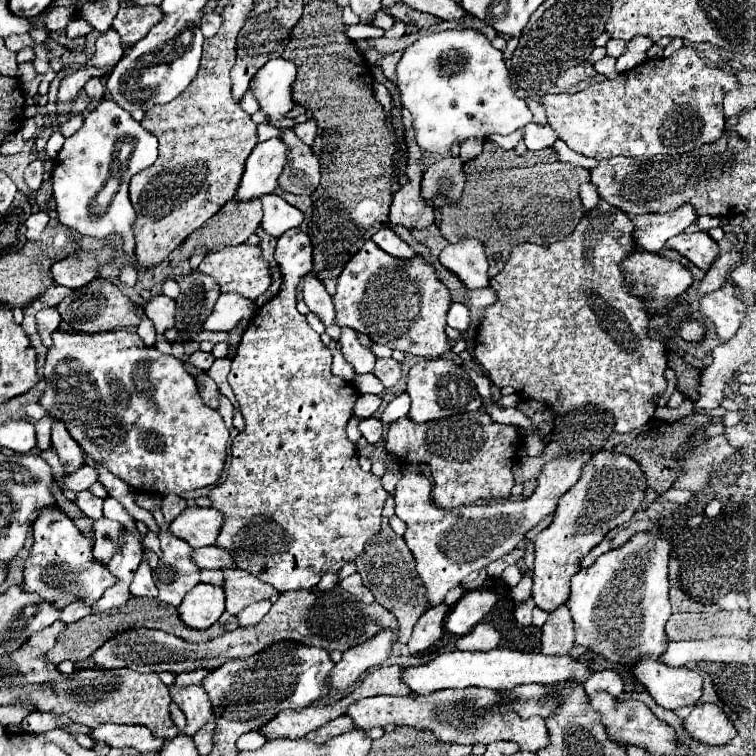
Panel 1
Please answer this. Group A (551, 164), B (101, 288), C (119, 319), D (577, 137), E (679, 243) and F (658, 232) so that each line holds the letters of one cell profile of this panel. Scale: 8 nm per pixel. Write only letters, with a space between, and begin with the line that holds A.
A
B C
D
E
F

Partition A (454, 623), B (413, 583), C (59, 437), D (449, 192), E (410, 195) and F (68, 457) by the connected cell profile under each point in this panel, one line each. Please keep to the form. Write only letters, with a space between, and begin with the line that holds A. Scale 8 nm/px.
A
B
C F
D
E

